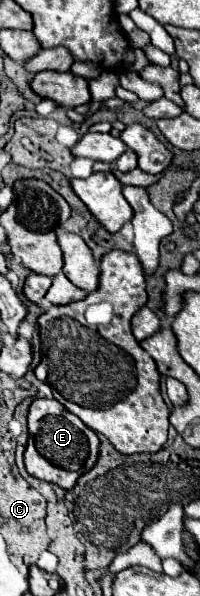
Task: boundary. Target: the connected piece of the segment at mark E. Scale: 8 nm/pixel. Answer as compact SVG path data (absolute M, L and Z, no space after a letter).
M34 399L28 411L28 443L24 451L26 471L40 479L70 491L78 477L90 471L100 457L100 439L76 415L72 415L56 399Z

